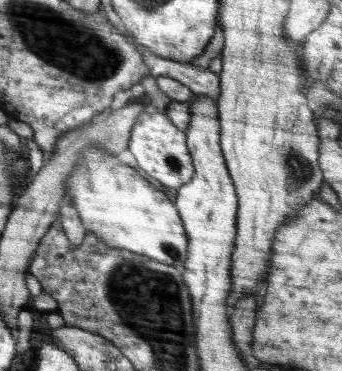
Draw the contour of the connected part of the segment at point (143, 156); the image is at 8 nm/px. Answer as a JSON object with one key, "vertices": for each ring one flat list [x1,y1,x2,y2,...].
{"vertices":[[151,109,137,116,127,149,135,156,137,166,141,170,145,170,149,176,169,188,178,190,193,176,194,166,186,145,186,133,179,130,167,115,156,109]]}

